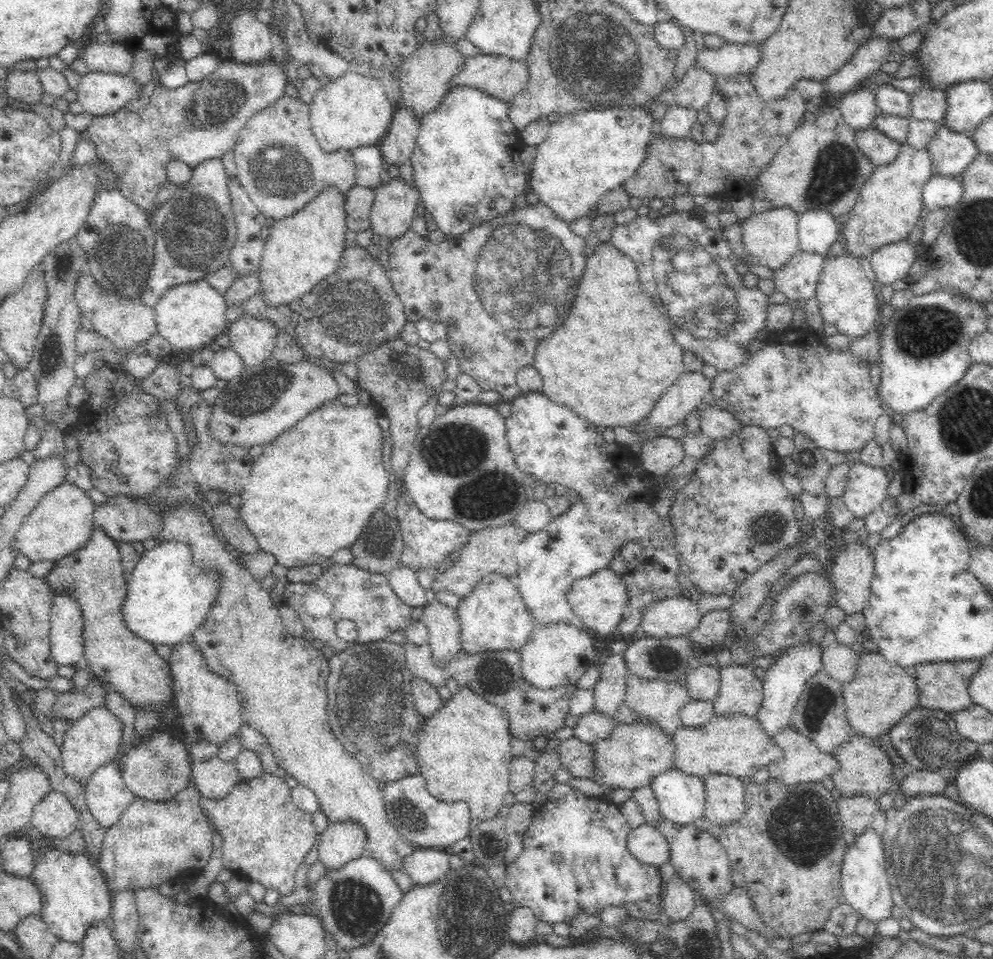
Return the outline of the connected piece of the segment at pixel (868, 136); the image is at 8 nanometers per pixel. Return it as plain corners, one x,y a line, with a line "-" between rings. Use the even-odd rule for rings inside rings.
871,126
866,130
857,130
854,135
862,153
876,166
891,163
901,146
901,143

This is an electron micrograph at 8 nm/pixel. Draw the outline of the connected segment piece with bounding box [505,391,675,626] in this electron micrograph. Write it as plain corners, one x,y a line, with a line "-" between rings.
541,391
520,393
509,403
510,411
508,416
505,417
506,436
508,437
508,446
510,451
514,453
514,459
518,468
524,472
524,475
528,476
528,474
530,474
531,476
542,480
548,487
552,486
552,483
558,483
559,485
568,487
568,489
574,490
574,492
578,493
579,498
577,502
574,502
574,504
571,504
568,507
568,510
566,510
562,516
553,518
550,524
546,526
546,529
538,531
537,533
529,533
522,542
517,544
515,547
515,556
519,564
515,577
517,590
520,592
520,595
526,604
526,609
534,615
534,621
536,621
538,625
547,625
552,623
568,623
574,624
574,626
580,625
579,618
572,612
572,607
569,605
567,600
567,592
576,579
586,578
586,576
590,576
591,574
598,572
598,570
608,569
608,564
610,564
610,560
614,558
614,554
616,554
616,552
618,552
618,550
625,544
632,542
632,540
636,540
636,542
640,544
641,548
653,546
654,548
661,548
665,551
672,551
675,536
673,525
670,523
668,517
660,518
660,516
656,514
656,510
654,510
653,505
657,493
654,492
653,486
651,485
656,484
657,479
660,476
648,474
647,470
643,468
638,454
634,455
631,452
630,445
621,445
615,442
607,443
603,438
603,434
596,432
596,426
594,426
592,422
588,422
587,420
580,418
576,413
567,409
564,405
552,402
552,400
550,400
550,398

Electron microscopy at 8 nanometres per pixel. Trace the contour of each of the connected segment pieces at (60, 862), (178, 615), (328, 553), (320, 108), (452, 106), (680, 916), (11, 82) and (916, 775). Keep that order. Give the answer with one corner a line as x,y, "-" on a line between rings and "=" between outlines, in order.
40,847
34,859
34,870
32,879
38,890
41,892
41,919
48,925
50,931
60,940
83,943
86,930
90,928
90,923
100,920
110,923
112,898
109,895
110,889
105,881
101,869
92,863
92,859
86,852
69,852
58,848
=
160,541
151,550
145,550
127,578
127,594
122,604
124,623
136,636
148,643
169,646
191,639
191,634
206,620
212,605
217,602
221,579
212,569
204,569
194,557
190,545
184,541
=
336,398
334,400
326,401
320,405
318,409
312,410
302,420
299,420
291,429
283,432
274,440
262,446
263,452
259,458
254,460
250,479
247,481
246,486
242,488
239,496
242,498
239,514
241,520
246,524
246,527
252,532
254,539
258,543
260,550
270,553
276,557
276,564
285,566
286,568
294,568
306,566
309,564
326,565
331,556
341,548
351,548
365,527
369,524
370,518
383,508
384,503
388,500
388,487
389,487
389,472
383,466
382,461
382,442
387,439
387,434
382,431
378,425
378,416
380,412
377,406
369,404
362,406
357,404
353,406
346,406
340,403
=
345,72
317,90
309,105
310,127
326,152
374,145
388,132
393,120
392,102
386,97
382,79
=
476,87
450,88
436,110
421,120
415,149
409,158
414,185
420,193
422,205
436,221
437,228
447,236
457,237
516,207
515,198
527,193
527,168
521,159
523,147
520,133
514,129
509,118
508,101
486,95
=
675,872
664,884
660,900
670,922
684,920
694,910
695,890
=
12,70
6,76
5,90
7,96
17,103
27,102
30,105
40,102
45,93
38,79
38,71
=
915,770
899,780
900,791
904,793
906,798
918,793
944,794
944,790
946,790
946,786
948,786
948,782
951,780
951,771

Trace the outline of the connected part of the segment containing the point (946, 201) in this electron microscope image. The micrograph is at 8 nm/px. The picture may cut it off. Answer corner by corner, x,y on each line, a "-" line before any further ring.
933,174
922,190
923,210
927,212
939,208
949,210
954,205
959,205
962,194
964,194
962,175

